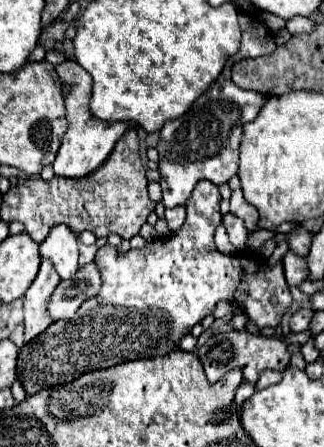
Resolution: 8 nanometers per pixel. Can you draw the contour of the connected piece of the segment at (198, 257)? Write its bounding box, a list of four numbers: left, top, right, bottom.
[17,180,291,394]

